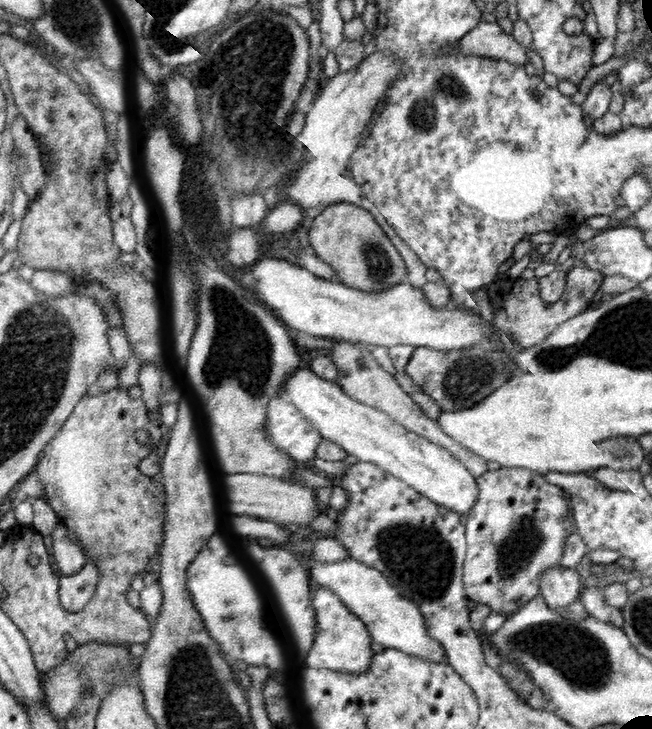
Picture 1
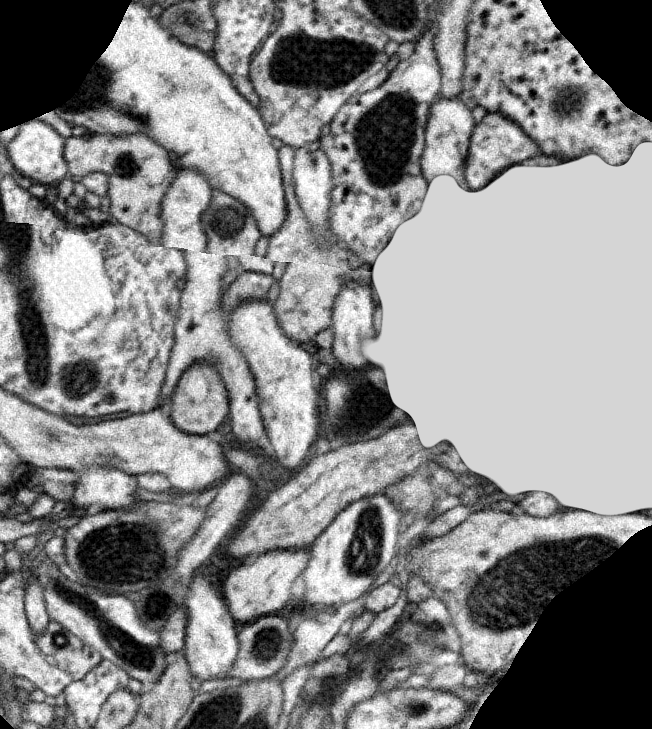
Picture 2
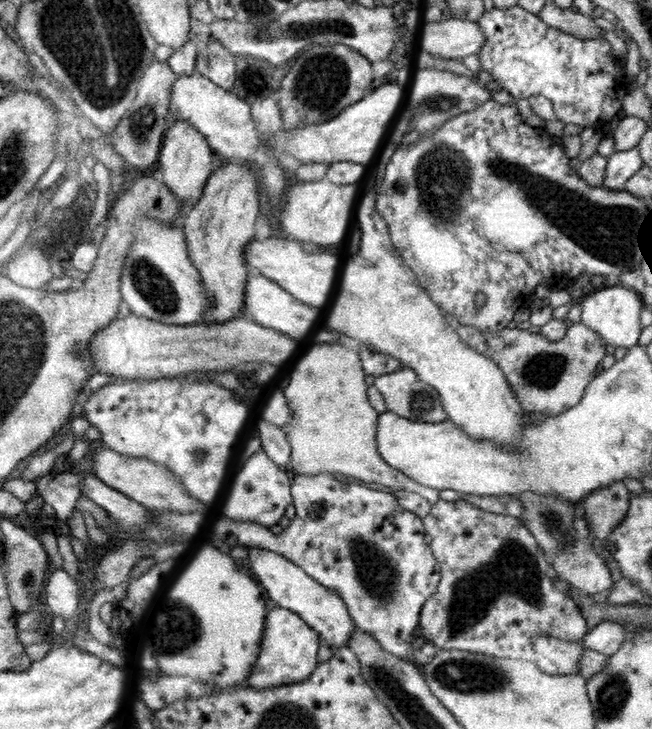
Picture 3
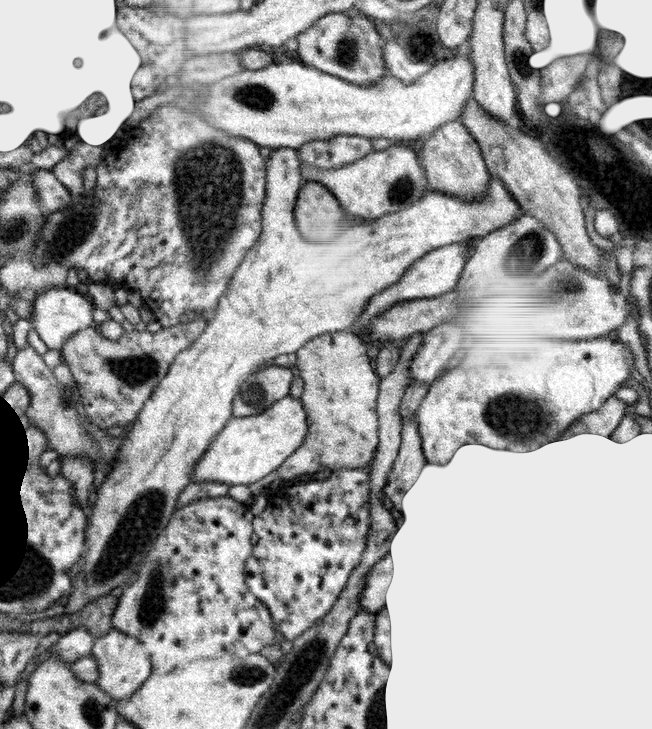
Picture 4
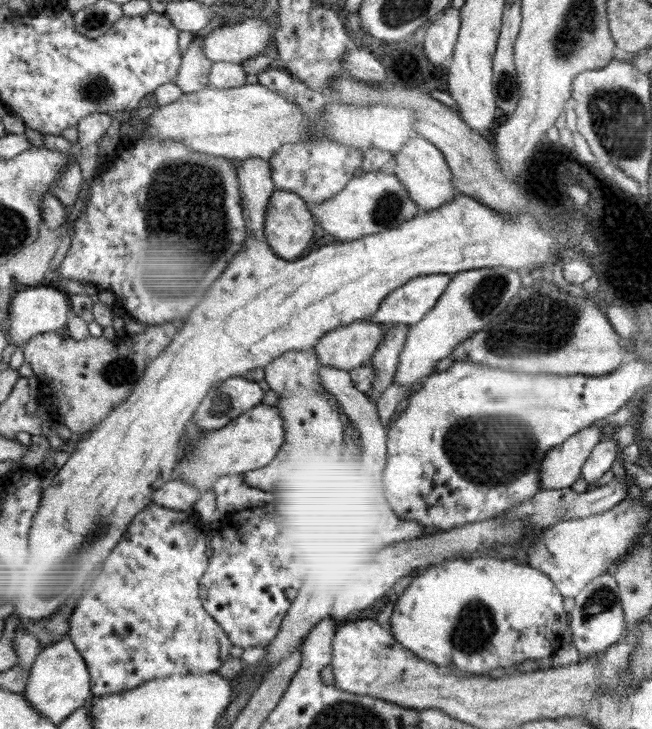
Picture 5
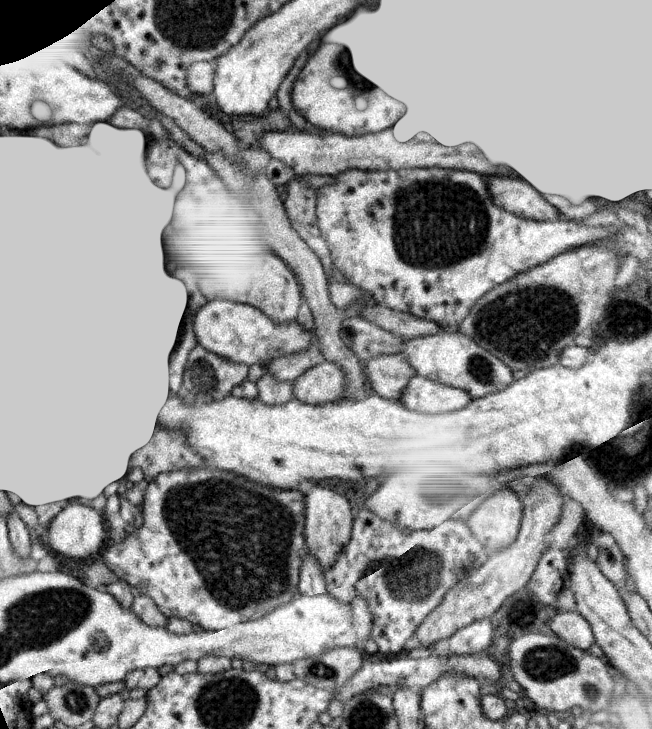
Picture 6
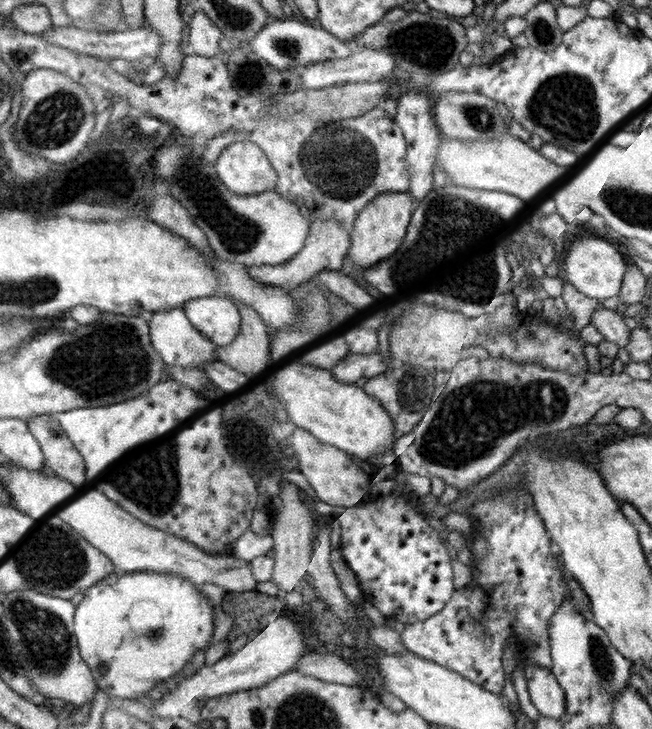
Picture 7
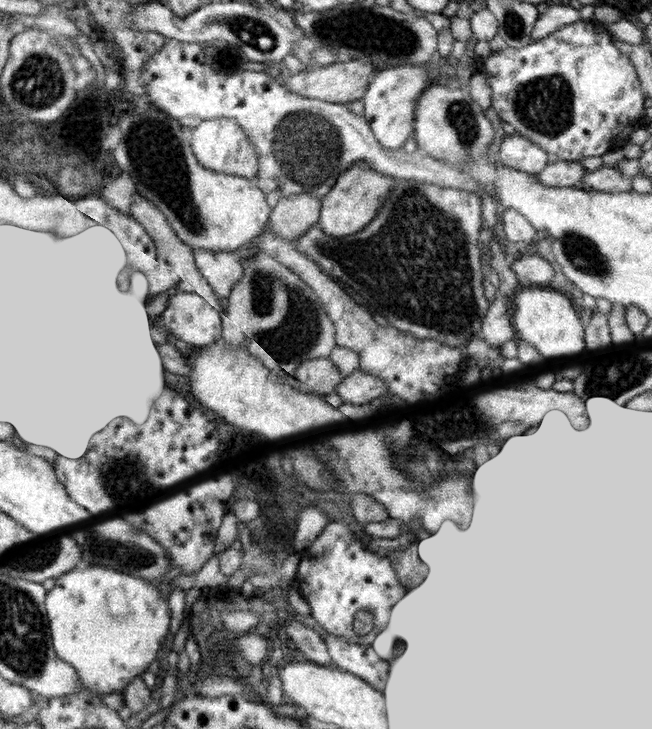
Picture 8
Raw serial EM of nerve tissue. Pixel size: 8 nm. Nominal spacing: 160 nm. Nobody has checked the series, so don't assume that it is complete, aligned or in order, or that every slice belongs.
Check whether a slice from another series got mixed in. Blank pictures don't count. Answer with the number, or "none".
none

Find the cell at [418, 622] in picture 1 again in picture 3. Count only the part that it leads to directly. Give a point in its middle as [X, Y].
[285, 583]

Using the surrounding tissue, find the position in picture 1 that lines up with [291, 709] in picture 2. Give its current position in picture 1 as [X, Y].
[91, 95]

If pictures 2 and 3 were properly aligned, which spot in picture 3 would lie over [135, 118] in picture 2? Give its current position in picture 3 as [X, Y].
[572, 409]

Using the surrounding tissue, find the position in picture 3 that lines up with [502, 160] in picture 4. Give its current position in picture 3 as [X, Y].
[181, 197]

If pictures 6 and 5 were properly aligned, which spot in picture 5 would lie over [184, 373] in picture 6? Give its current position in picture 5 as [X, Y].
[204, 410]

